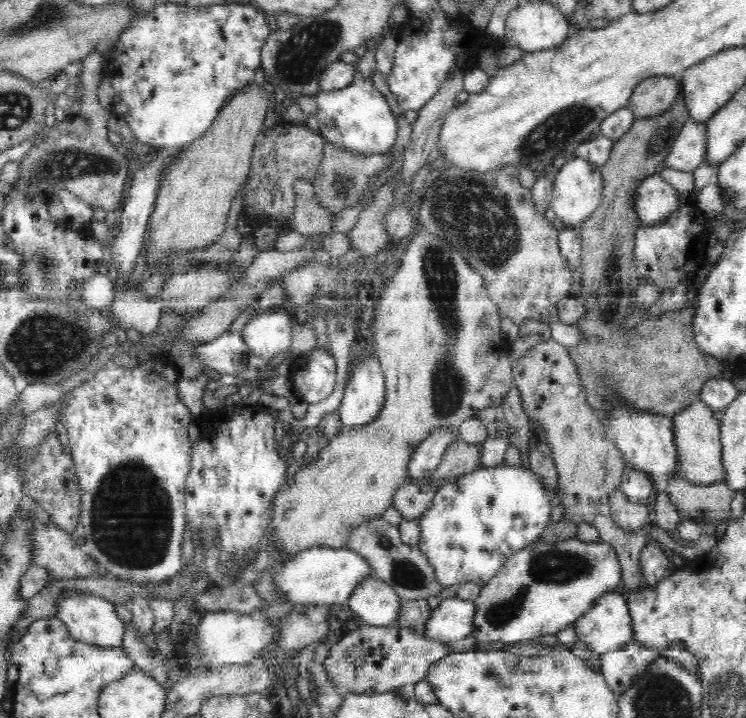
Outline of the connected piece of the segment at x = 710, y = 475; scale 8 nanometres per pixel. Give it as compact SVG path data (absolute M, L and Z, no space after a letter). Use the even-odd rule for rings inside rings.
M701 400L672 416L674 440L678 451L678 468L672 477L680 477L694 484L707 485L724 481L722 463L722 441L720 441L720 421L714 418L714 411Z

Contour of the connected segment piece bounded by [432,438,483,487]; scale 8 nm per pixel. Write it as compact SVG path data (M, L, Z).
M459 438L452 440L436 470L432 473L432 483L436 487L440 487L442 484L446 484L448 480L454 480L458 476L474 472L480 466L483 464L478 446L464 442Z

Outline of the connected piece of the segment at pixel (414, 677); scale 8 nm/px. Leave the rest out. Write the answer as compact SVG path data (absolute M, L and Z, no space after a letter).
M362 625L342 638L332 638L329 656L323 666L334 684L348 693L383 693L412 688L426 679L428 668L450 652L450 643L441 643L418 634L411 627L377 627Z

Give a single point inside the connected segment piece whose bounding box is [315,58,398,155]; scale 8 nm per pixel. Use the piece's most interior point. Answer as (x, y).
(357, 118)

